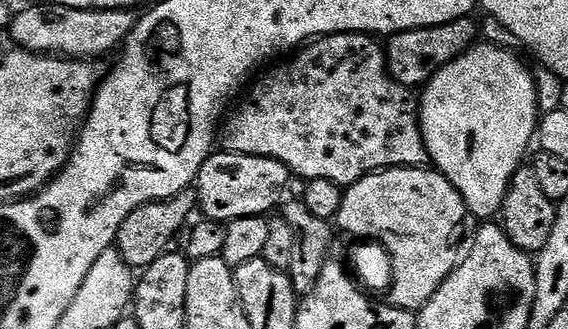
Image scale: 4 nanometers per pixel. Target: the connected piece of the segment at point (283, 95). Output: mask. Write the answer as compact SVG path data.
M324 34L307 42L291 58L291 62L275 70L267 69L267 74L249 87L250 102L242 102L229 111L220 130L223 151L275 158L285 164L291 175L299 174L302 180L332 180L343 188L376 170L427 165L422 125L418 123L419 99L411 87L401 86L390 74L383 43L377 37Z

